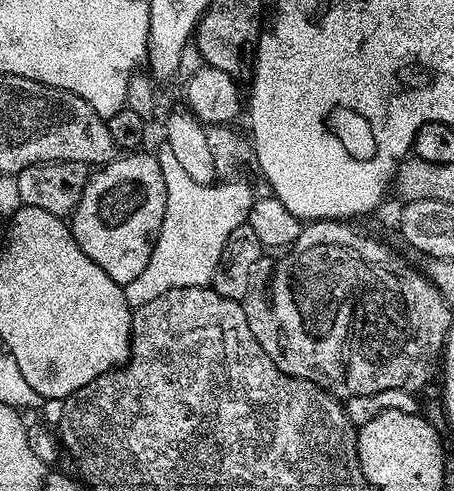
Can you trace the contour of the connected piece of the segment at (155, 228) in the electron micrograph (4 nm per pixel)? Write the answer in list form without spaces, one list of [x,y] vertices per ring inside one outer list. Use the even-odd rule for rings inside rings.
[[[122,154],[112,163],[94,170],[71,216],[71,230],[79,249],[83,249],[111,281],[122,285],[135,281],[135,277],[147,269],[153,242],[161,232],[163,213],[167,209],[167,189],[156,154],[139,154]]]

